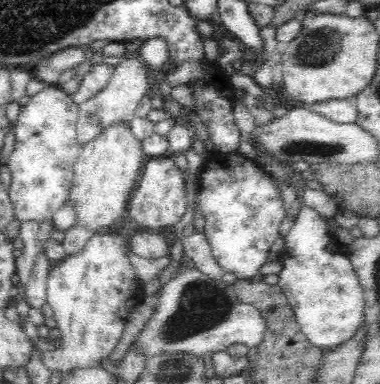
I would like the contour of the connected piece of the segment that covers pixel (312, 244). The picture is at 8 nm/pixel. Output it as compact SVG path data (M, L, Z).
M301 204L301 208L296 215L294 224L289 228L289 232L285 237L285 260L282 266L283 270L278 273L278 285L283 289L283 293L295 314L297 323L299 324L301 331L303 331L303 334L309 339L309 343L317 346L320 350L325 351L326 349L336 348L343 344L343 342L346 342L345 340L349 340L349 338L355 334L355 331L360 328L364 319L364 297L362 289L360 288L357 275L355 275L355 271L353 271L354 268L349 260L349 256L345 254L345 246L334 238L334 231L329 228L328 221L322 218L314 209L311 209L305 204Z

